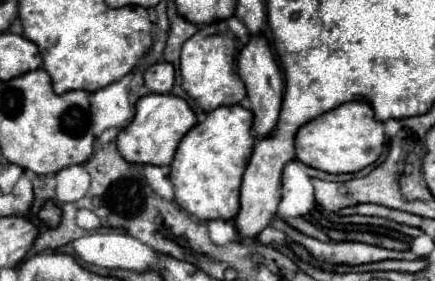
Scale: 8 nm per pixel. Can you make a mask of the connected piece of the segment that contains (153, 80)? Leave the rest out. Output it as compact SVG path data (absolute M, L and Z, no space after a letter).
M163 61L163 63L155 63L151 67L147 67L145 71L145 87L149 87L149 91L153 93L169 93L175 81L175 69L171 63Z

